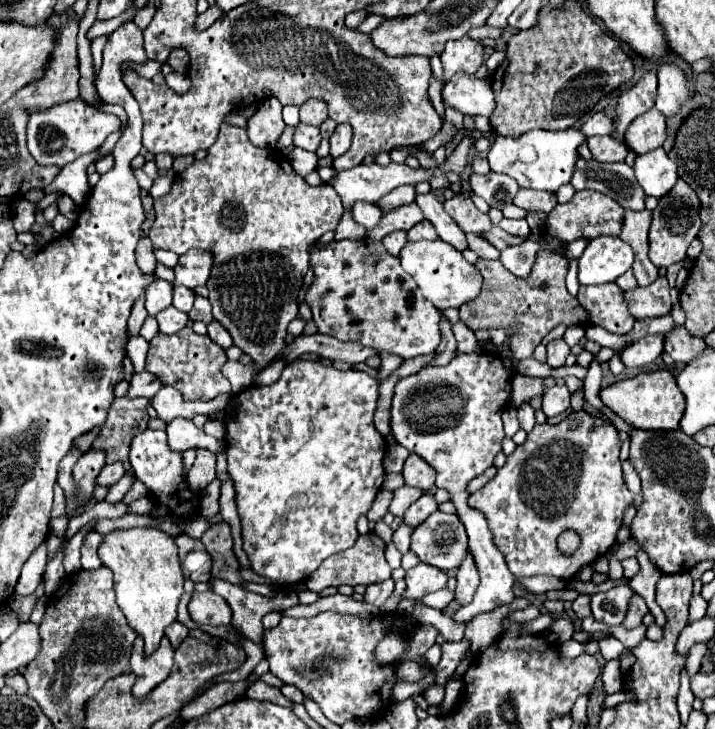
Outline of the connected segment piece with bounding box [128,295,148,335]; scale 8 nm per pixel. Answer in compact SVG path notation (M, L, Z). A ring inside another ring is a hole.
M140 295L136 301L134 301L134 307L132 307L132 315L128 319L128 331L130 335L138 335L144 319L146 319L148 311L144 309L144 295Z

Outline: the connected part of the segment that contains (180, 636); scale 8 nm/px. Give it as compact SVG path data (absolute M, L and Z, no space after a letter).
M174 621L174 623L166 629L166 637L168 637L168 641L170 641L170 645L172 645L174 649L180 645L180 641L184 641L186 635L188 635L188 629L186 629L182 623L178 623L178 621Z

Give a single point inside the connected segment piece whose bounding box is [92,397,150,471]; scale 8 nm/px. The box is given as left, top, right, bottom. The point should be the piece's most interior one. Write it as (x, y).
(127, 415)

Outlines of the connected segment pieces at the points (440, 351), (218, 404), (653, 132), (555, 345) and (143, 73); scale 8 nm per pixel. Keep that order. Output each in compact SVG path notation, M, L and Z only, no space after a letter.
M446 319L440 321L440 331L442 331L442 341L436 347L436 357L432 359L430 365L448 365L448 361L452 361L456 355L456 339L452 333L452 325Z
M162 387L156 397L152 397L152 407L156 409L158 417L166 423L170 423L176 417L184 417L184 419L194 419L194 415L198 413L212 413L214 409L224 409L226 407L226 399L230 401L230 397L216 397L208 403L202 401L186 401L178 389L172 387Z
M650 109L644 115L636 117L624 133L626 145L636 153L644 155L650 149L662 147L666 139L666 117L658 109Z
M556 339L556 341L550 341L548 343L548 357L546 357L546 363L550 367L562 367L566 357L570 353L570 347L564 343L564 339Z
M146 61L144 65L138 65L138 63L124 63L122 65L122 69L126 69L126 67L132 67L140 77L144 77L144 79L152 79L154 75L158 75L160 73L160 63L158 61Z

